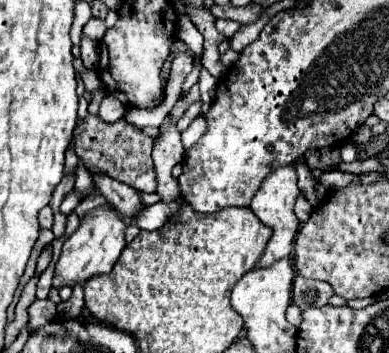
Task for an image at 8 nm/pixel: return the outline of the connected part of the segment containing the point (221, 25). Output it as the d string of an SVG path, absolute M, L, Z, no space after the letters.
M216 20L215 26L226 39L232 38L240 28L240 24L234 20Z

